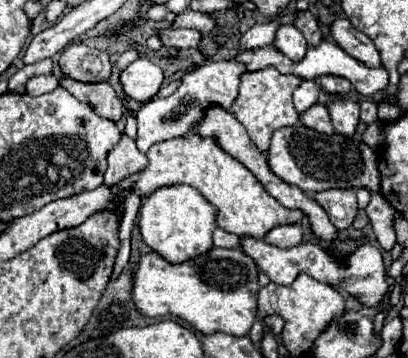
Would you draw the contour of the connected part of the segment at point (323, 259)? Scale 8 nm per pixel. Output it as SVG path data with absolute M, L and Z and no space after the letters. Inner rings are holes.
M245 236L241 240L243 244L243 252L247 256L251 256L255 260L255 264L269 276L271 282L275 284L291 284L297 274L305 272L309 276L313 276L315 280L319 282L325 282L325 284L331 284L333 288L337 290L343 290L347 294L351 294L355 300L359 300L363 306L369 306L369 308L375 308L381 304L383 296L389 292L389 282L387 282L387 272L385 272L385 266L383 266L383 256L381 256L381 250L371 246L371 244L363 244L359 246L353 254L349 254L343 262L333 258L329 252L325 252L319 244L313 244L313 242L305 242L305 244L299 244L299 246L293 246L293 248L287 248L287 250L281 250L277 246L271 246L267 244L265 240L255 240L251 236Z

